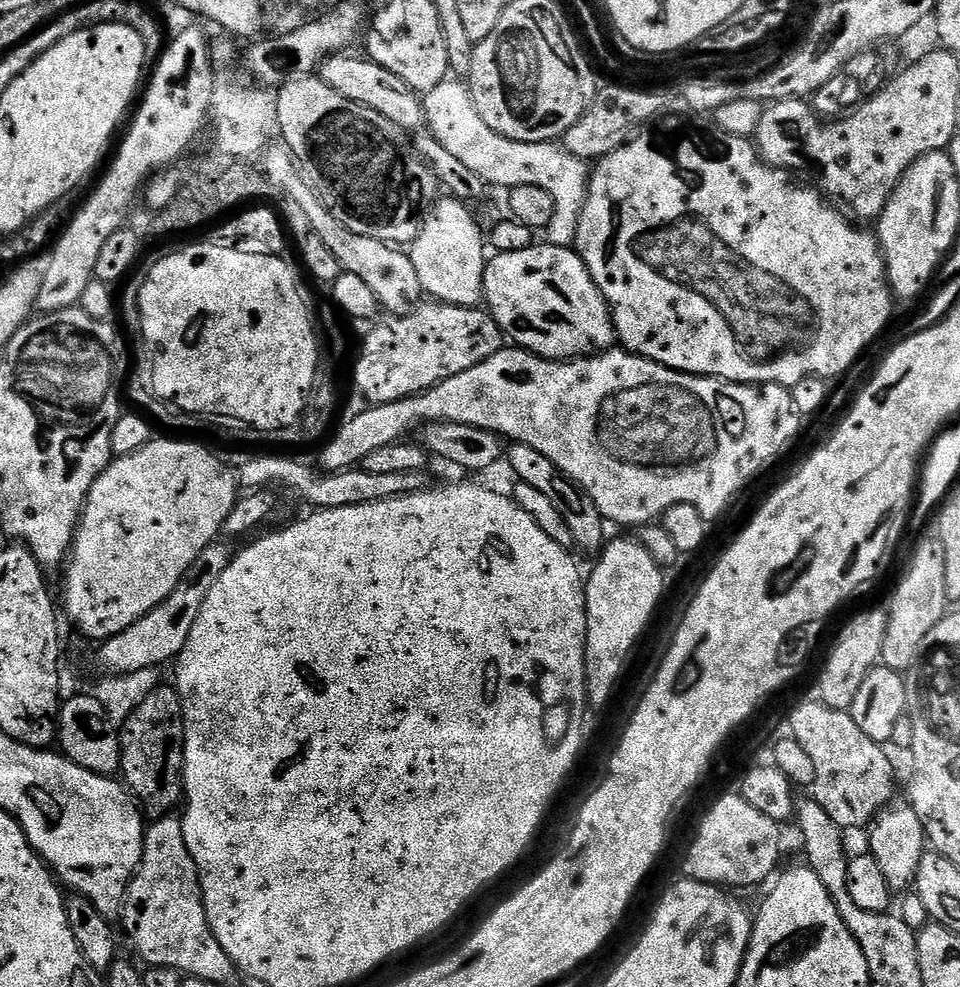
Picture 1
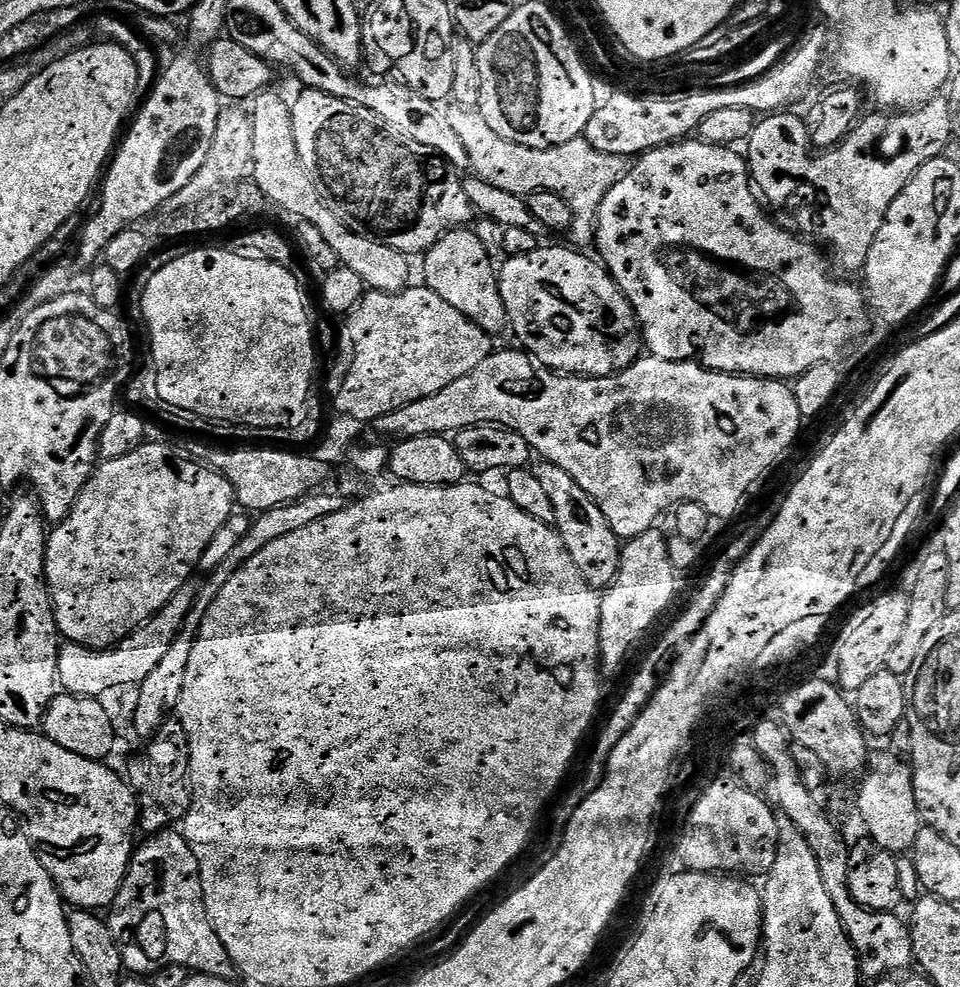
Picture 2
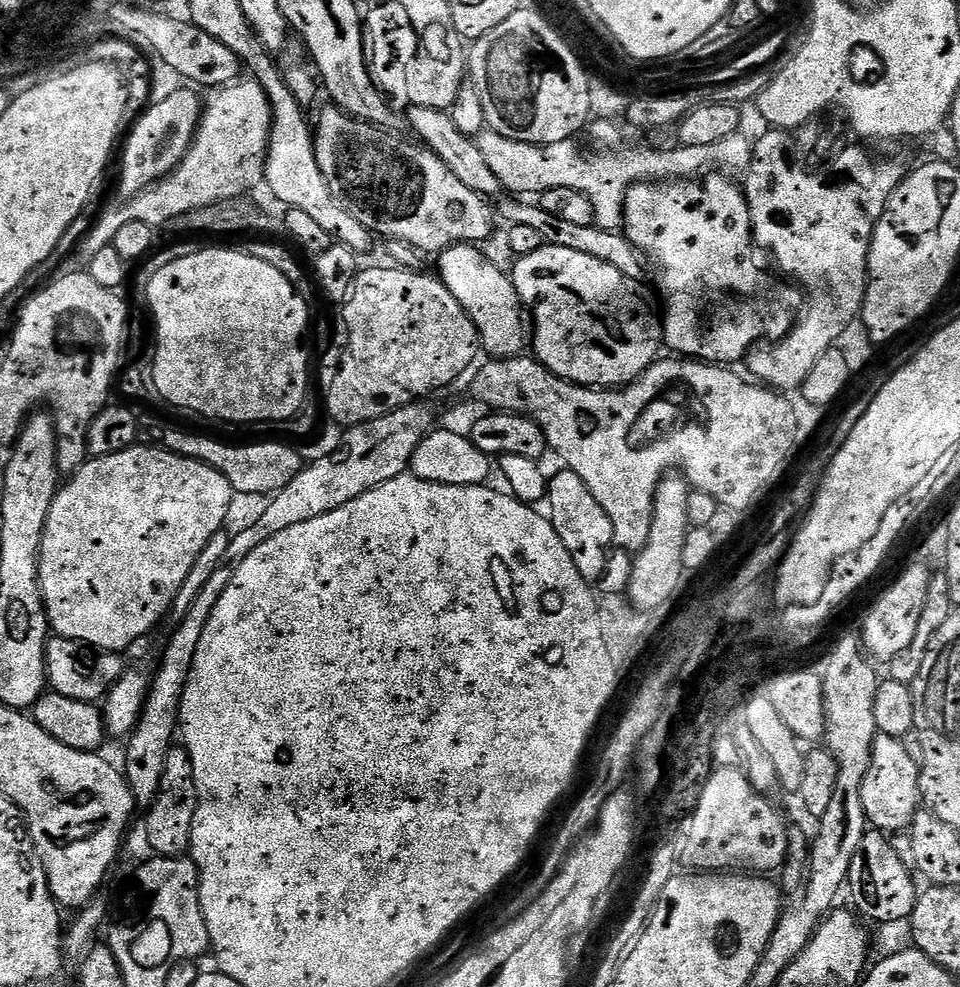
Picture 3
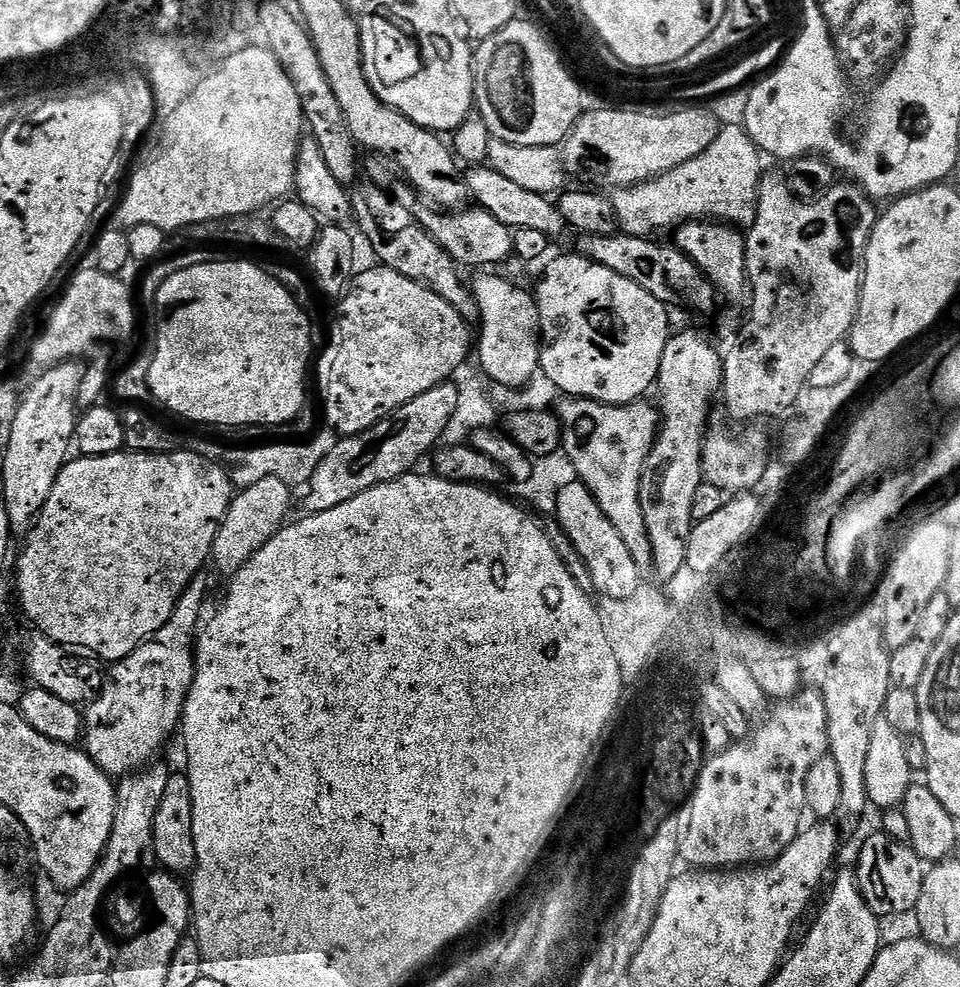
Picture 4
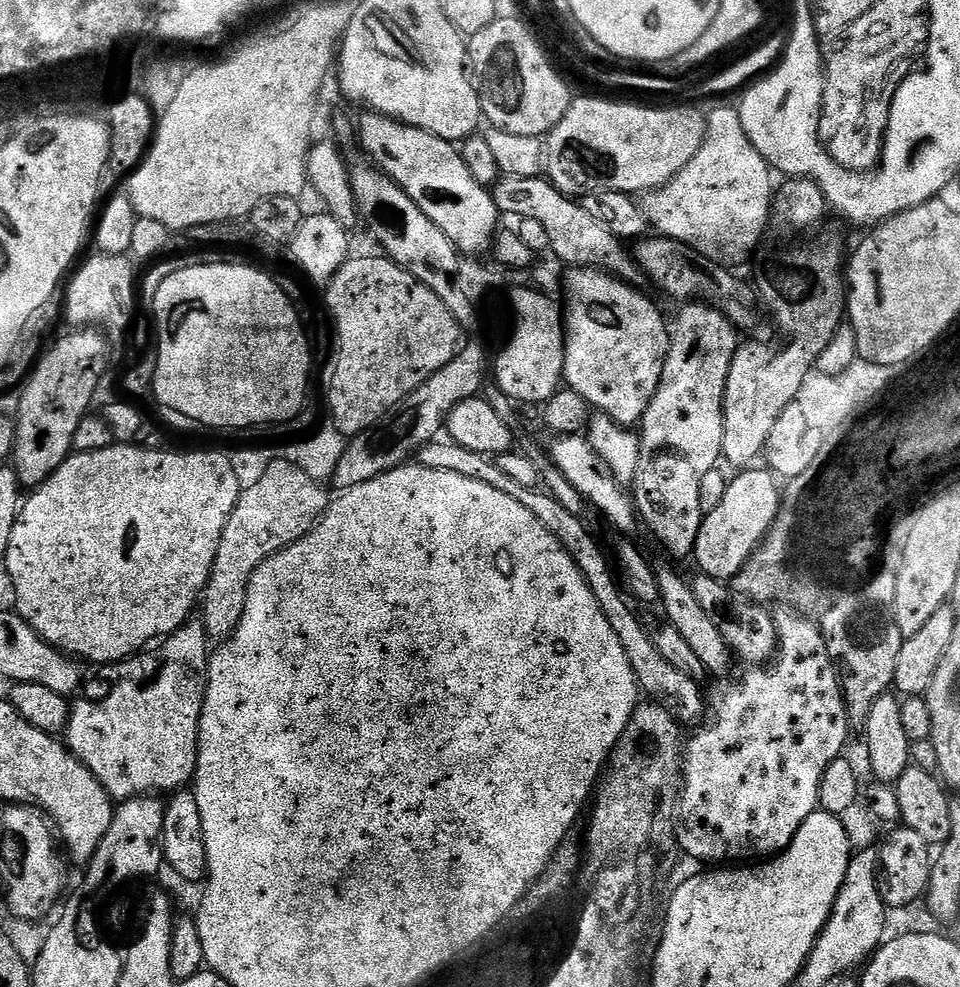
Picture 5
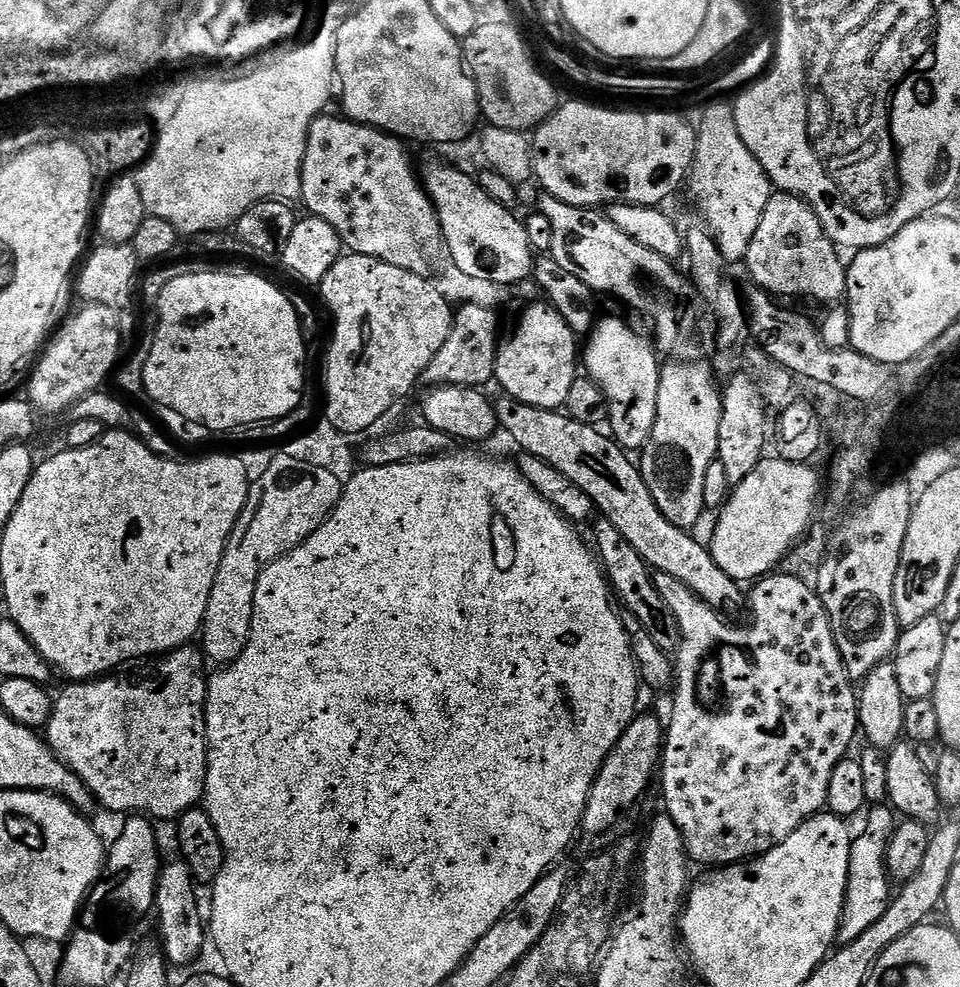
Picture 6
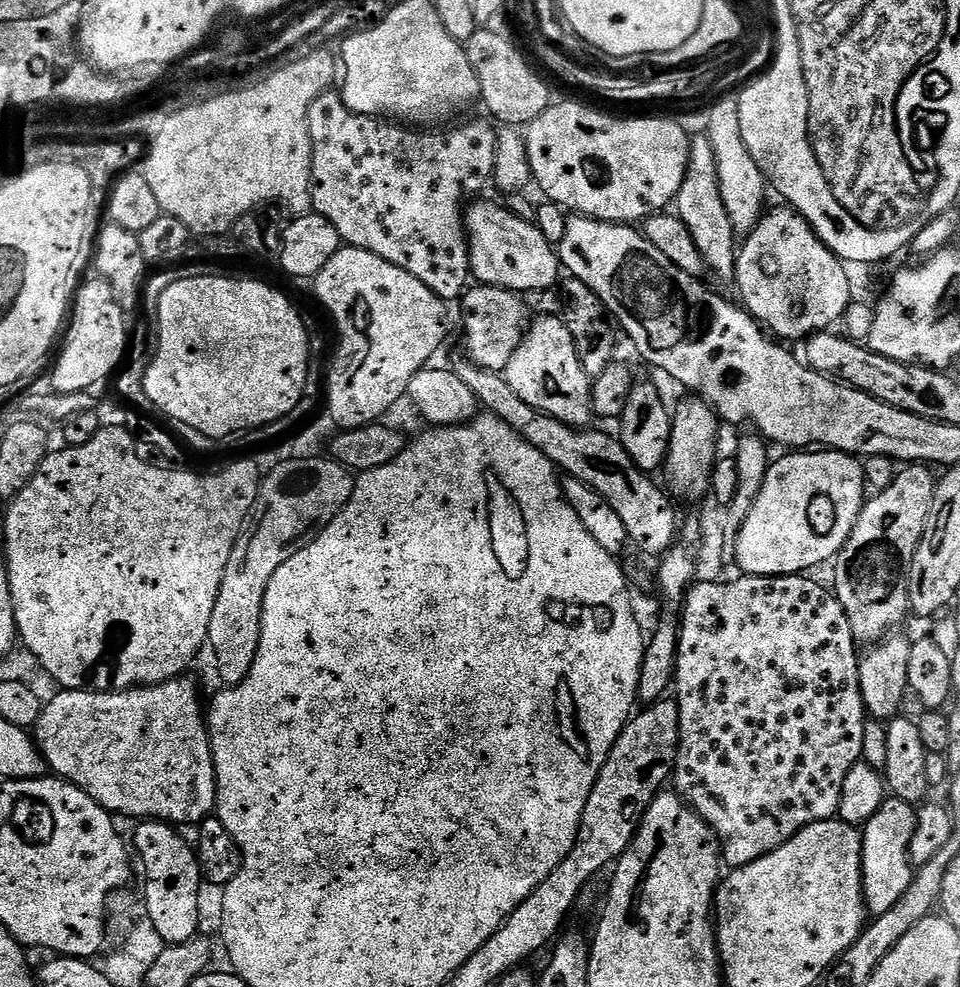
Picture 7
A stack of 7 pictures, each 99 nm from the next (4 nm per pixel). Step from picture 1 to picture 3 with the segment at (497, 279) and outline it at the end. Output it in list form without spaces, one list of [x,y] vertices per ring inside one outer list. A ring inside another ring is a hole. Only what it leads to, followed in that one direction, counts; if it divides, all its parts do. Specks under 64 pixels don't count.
[[[547,243],[543,248],[534,250],[534,254],[519,257],[515,263],[512,272],[510,268],[512,285],[516,287],[521,305],[532,311],[532,320],[536,323],[534,356],[549,372],[570,384],[615,390],[633,384],[649,366],[656,363],[662,352],[661,317],[648,312],[647,302],[632,289],[635,288],[633,281],[614,270],[614,266],[578,250],[566,250]]]

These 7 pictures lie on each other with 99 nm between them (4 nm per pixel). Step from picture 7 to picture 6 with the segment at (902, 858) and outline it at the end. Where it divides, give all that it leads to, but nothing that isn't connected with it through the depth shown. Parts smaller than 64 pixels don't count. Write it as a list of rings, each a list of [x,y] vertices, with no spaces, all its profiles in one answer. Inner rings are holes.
[[[876,806],[867,813],[867,816],[869,826],[860,838],[852,842],[850,850],[850,870],[838,937],[839,943],[844,946],[862,938],[862,934],[866,934],[866,930],[870,930],[874,922],[882,918],[882,914],[886,914],[894,895],[894,881],[888,870],[888,847],[892,835],[896,832],[897,813],[891,807]]]

